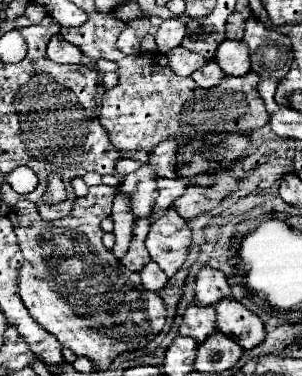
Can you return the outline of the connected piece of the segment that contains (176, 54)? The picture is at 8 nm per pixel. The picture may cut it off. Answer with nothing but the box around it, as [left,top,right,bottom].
[166,47,208,77]

